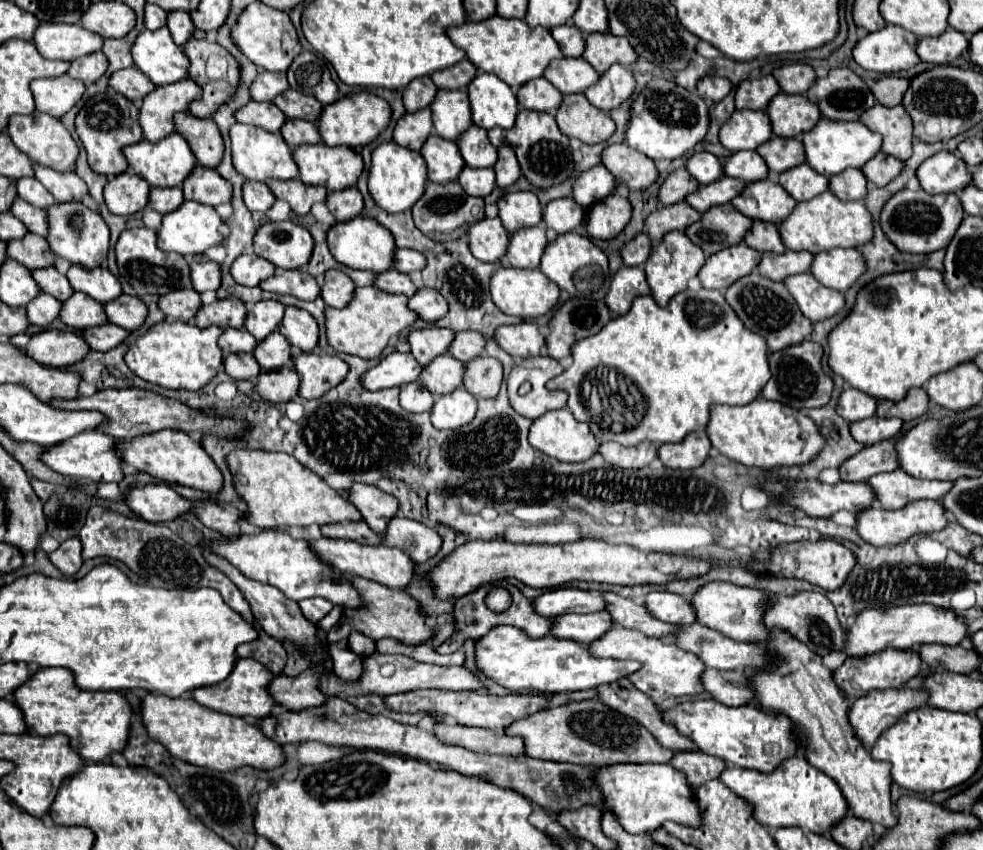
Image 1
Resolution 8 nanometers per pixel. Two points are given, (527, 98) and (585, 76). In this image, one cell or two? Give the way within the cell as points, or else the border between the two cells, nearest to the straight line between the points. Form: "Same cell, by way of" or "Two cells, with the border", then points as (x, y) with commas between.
Two cells, with the border (543, 76), (550, 83), (552, 83), (552, 85), (556, 87), (556, 89), (560, 91), (560, 93), (563, 96)

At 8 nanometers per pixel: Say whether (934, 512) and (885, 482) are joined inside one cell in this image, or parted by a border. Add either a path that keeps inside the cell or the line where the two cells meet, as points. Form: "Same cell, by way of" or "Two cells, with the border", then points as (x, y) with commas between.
Two cells, with the border (876, 504), (882, 506), (884, 509), (896, 510), (905, 507), (908, 503), (911, 503), (912, 501), (917, 501), (920, 499), (931, 499), (940, 501)

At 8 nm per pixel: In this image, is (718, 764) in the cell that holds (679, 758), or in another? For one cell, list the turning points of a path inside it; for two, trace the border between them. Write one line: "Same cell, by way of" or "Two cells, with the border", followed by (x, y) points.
Same cell, by way of (712, 763)

